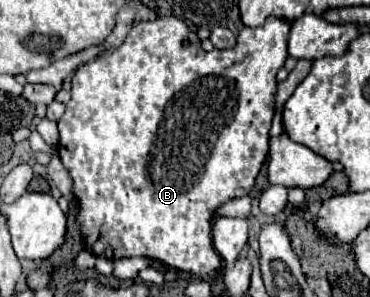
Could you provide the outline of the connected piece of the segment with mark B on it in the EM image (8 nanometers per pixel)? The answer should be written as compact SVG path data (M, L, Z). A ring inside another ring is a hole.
M157 17L153 21L141 21L137 23L125 43L117 47L111 55L97 57L85 65L81 65L75 75L73 75L73 89L71 89L71 101L67 103L65 115L59 119L59 157L69 171L73 179L73 193L79 203L79 231L85 241L85 249L89 249L97 257L105 259L123 259L123 257L137 257L145 255L151 259L161 261L163 265L171 269L179 269L185 273L191 273L195 277L207 279L213 271L221 267L221 257L213 247L211 241L211 219L217 211L219 205L235 199L249 195L255 177L261 169L261 165L267 159L269 151L269 127L273 119L273 105L275 105L275 91L277 91L277 81L275 75L279 67L283 67L287 59L287 35L289 35L289 21L285 19L275 19L269 17L261 27L251 29L243 27L237 37L237 45L233 49L213 49L213 51L203 51L201 41L197 33L191 33L187 25L173 17Z

